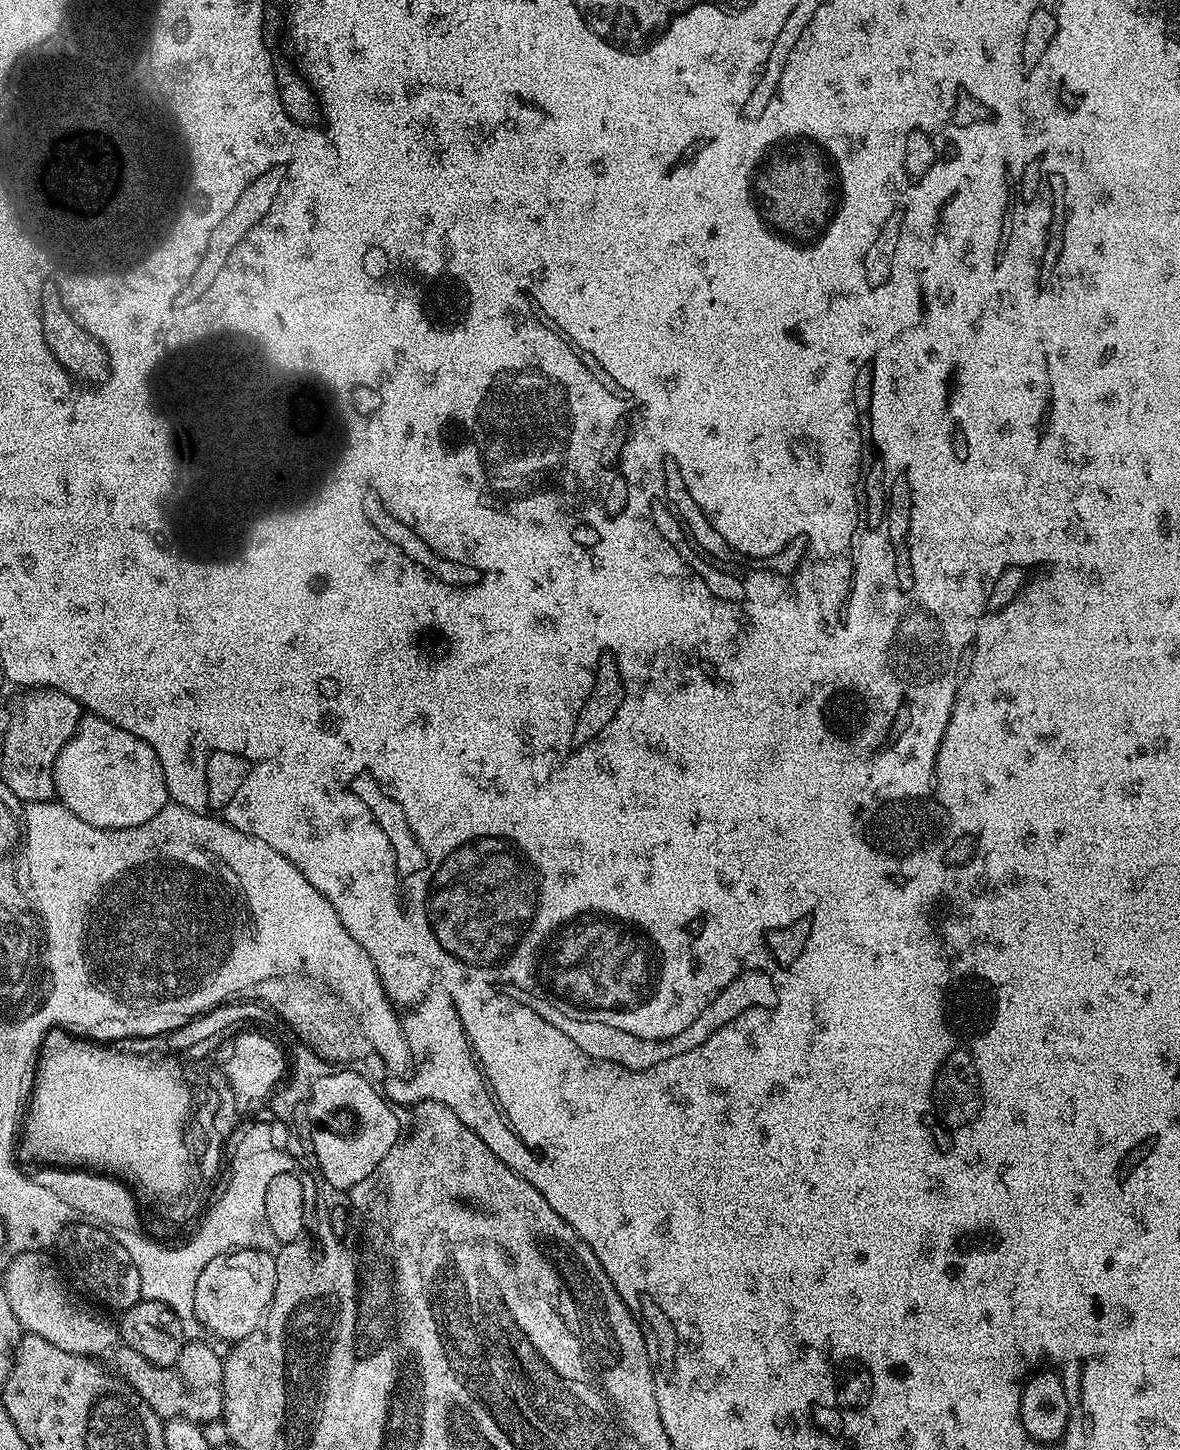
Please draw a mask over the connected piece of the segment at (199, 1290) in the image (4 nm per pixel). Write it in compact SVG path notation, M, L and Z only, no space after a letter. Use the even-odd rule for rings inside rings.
M242 1248L216 1255L195 1283L194 1312L201 1325L219 1340L233 1344L264 1327L277 1285L275 1255L267 1249Z

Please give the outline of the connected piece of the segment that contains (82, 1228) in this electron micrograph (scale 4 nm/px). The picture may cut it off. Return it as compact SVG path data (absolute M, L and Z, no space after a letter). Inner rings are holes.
M69 1224L60 1231L55 1247L60 1248L60 1256L65 1264L63 1267L66 1272L68 1267L67 1275L70 1280L72 1275L71 1283L76 1283L86 1295L93 1296L98 1303L105 1304L108 1308L117 1308L117 1313L122 1314L142 1299L140 1271L138 1266L134 1266L134 1258L130 1258L126 1246L122 1246L122 1242L118 1242L107 1227L96 1224Z

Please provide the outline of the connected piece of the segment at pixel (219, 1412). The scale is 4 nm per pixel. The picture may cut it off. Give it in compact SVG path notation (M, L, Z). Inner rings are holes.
M185 1343L182 1354L170 1366L146 1362L138 1350L117 1346L110 1353L111 1367L121 1380L148 1403L150 1410L166 1420L194 1420L208 1426L211 1420L219 1421L224 1414L224 1362L214 1354L211 1343Z

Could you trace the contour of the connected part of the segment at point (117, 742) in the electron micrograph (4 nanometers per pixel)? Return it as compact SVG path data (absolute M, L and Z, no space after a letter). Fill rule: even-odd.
M91 714L81 717L75 734L55 760L55 788L57 799L62 804L82 821L99 829L129 829L130 826L145 825L170 800L162 764L150 744Z

